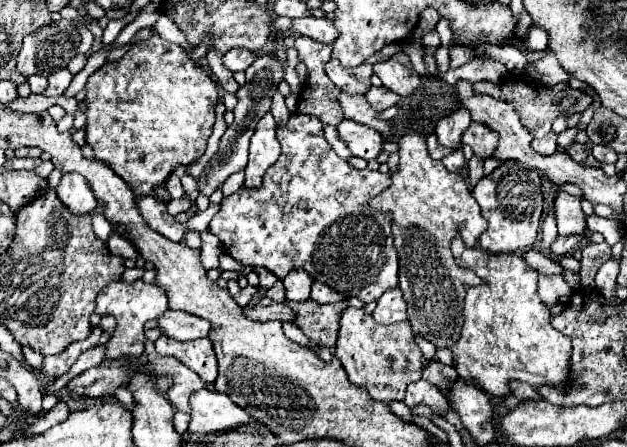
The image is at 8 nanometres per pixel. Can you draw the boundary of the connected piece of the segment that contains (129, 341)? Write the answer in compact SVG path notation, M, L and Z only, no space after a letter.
M120 280L120 282L112 282L110 286L106 286L96 298L96 314L100 318L108 314L116 318L114 334L110 342L106 344L106 360L140 358L144 354L144 324L152 318L160 318L166 310L168 310L166 292L162 292L156 284L144 284L142 280L128 284Z

